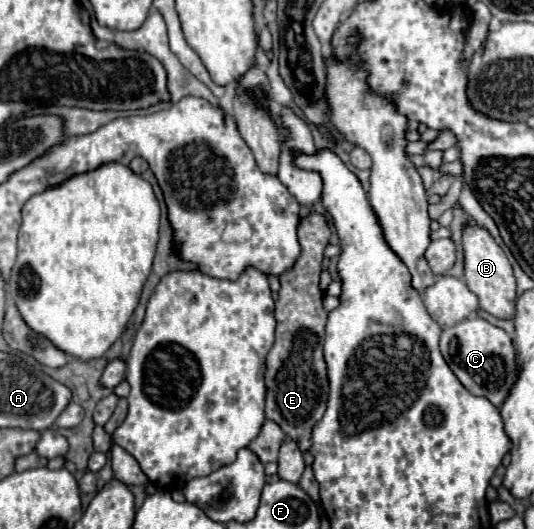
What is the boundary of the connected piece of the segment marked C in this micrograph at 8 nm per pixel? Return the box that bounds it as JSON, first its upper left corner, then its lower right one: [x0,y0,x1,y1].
[440,316,518,406]

